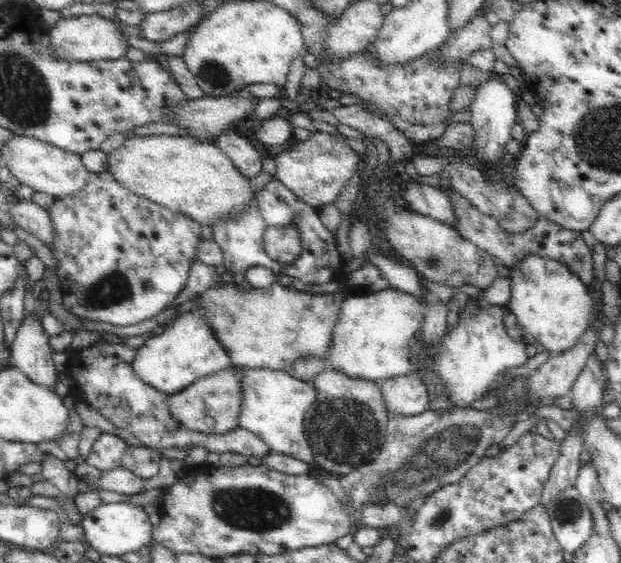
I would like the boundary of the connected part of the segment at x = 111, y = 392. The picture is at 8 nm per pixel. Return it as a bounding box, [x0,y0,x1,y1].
[67,342,271,463]

